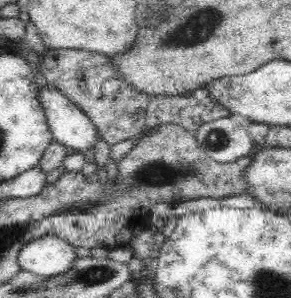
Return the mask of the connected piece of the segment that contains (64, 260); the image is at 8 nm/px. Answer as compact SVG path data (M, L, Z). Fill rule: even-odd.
M45 235L23 246L17 259L23 270L41 277L53 277L63 273L75 256L69 243L59 237Z

